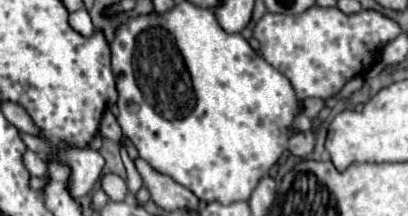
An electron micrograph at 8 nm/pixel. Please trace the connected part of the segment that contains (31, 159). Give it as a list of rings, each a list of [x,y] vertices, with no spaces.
[[[26,151],[22,159],[24,159],[24,167],[26,167],[32,175],[36,175],[36,177],[44,177],[44,175],[46,175],[48,167],[46,167],[46,161],[44,161],[40,155],[36,155],[34,151]]]

